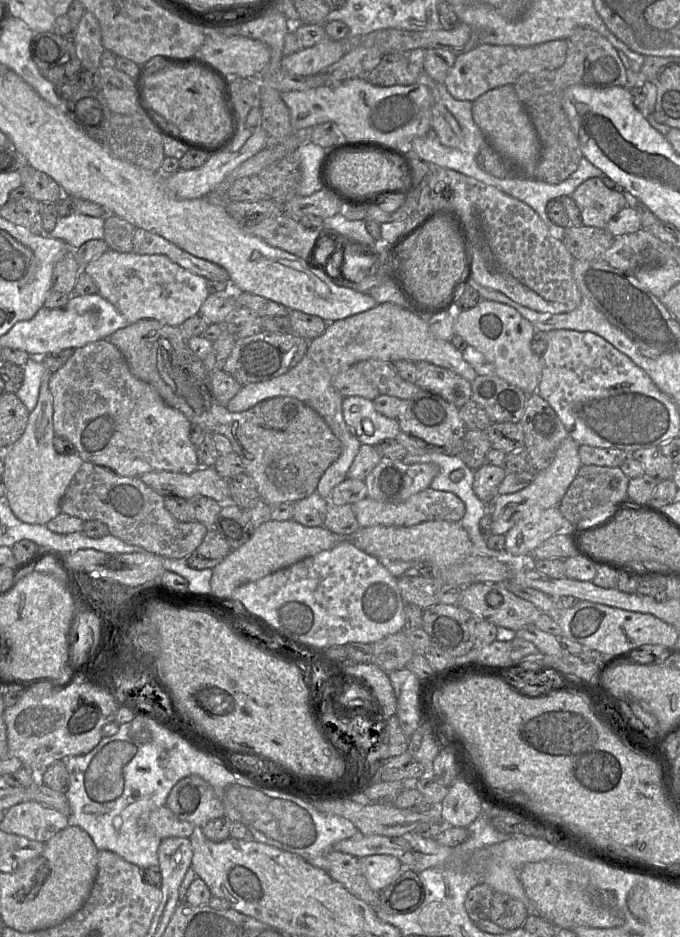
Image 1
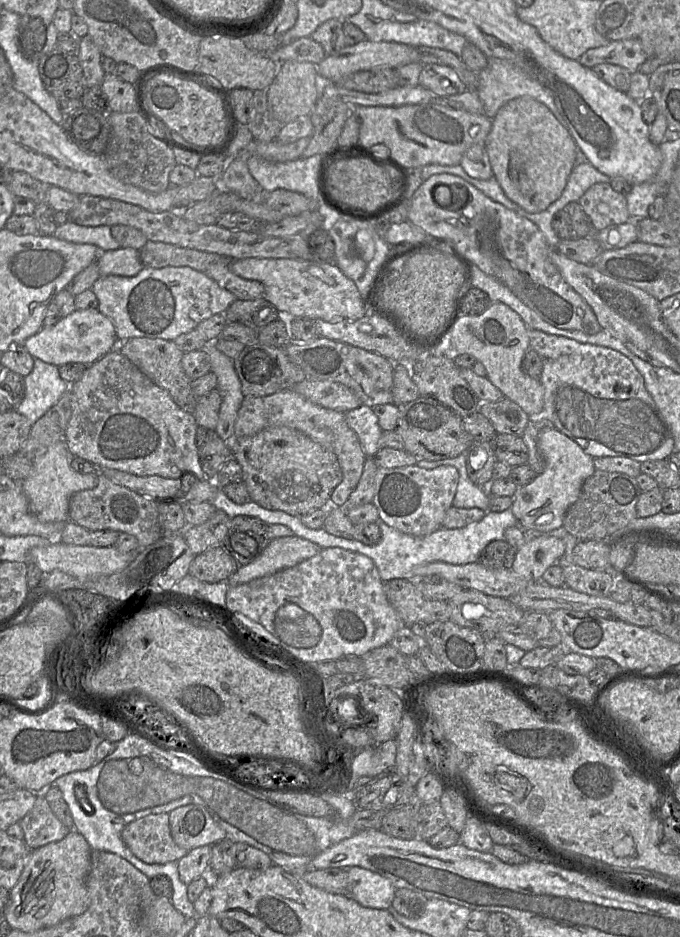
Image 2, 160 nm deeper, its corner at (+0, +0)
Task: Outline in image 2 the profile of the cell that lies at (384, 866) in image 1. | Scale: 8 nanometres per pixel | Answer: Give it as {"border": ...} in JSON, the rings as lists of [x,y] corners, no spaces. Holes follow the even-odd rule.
{"border":[[[352,866],[347,871],[347,894],[360,905],[382,910],[387,910],[392,905],[396,889],[389,879],[358,866]]]}

